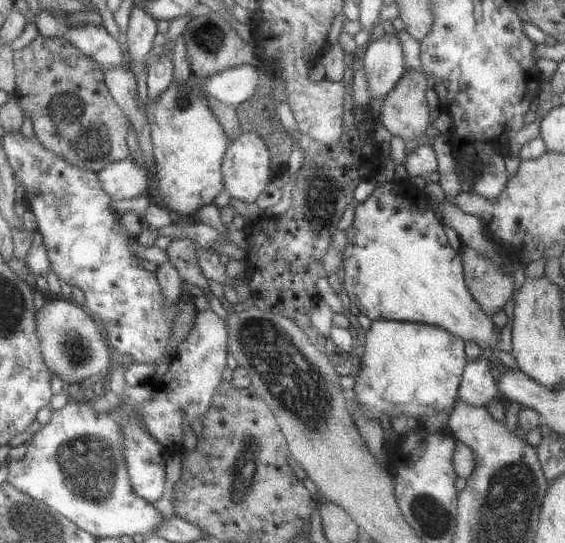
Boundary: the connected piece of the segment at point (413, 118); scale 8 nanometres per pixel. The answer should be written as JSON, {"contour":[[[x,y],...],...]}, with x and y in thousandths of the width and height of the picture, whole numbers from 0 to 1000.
{"contour":[[[726,125],[726,131],[719,129],[719,136],[710,140],[696,166],[688,166],[688,173],[683,173],[673,204],[673,223],[696,252],[703,250],[720,262],[742,258],[752,249],[754,238],[761,232],[761,203],[752,166],[761,157],[763,149],[756,140]]]}

